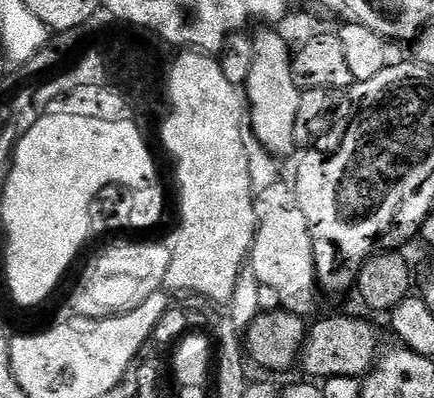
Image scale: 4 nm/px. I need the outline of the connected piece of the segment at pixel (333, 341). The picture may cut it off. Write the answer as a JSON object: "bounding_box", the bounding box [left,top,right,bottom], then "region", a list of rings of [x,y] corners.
{"bounding_box":[301,318,380,380],"region":[[[323,318],[307,331],[307,340],[303,344],[301,355],[301,367],[303,366],[304,372],[307,373],[304,375],[315,380],[326,380],[333,376],[353,376],[362,379],[367,371],[376,365],[380,354],[379,334],[369,323],[362,322],[359,318]]]}

